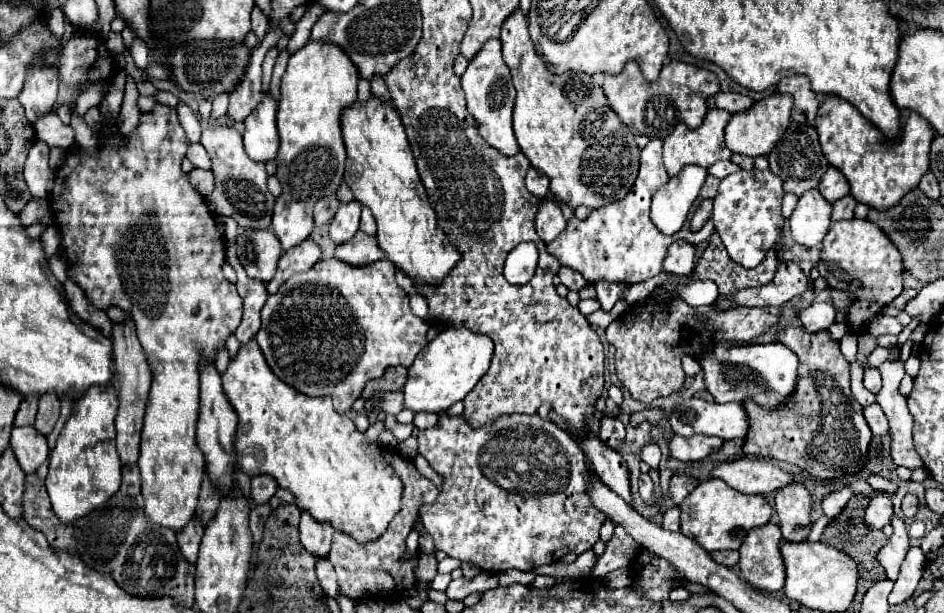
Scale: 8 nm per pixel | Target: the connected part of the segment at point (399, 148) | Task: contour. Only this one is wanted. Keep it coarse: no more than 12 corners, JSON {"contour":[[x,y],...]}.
{"contour":[[395,107],[343,111],[345,181],[413,283],[461,259]]}

